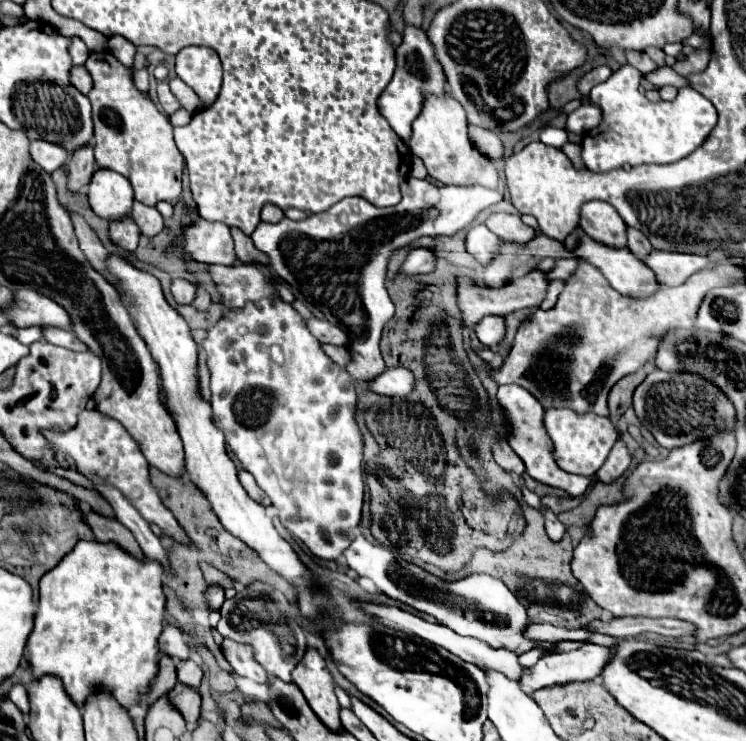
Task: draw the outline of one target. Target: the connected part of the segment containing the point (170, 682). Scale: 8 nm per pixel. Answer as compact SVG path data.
M160 656L160 670L158 670L152 686L148 688L146 696L150 700L158 700L160 696L166 696L176 682L178 682L178 678L176 678L176 662L170 656Z

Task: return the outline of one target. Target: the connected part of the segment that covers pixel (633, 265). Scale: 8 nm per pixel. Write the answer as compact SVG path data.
M580 234L578 236L578 246L572 250L574 256L578 260L584 260L588 264L592 264L594 268L598 268L606 280L610 282L612 288L616 288L618 292L622 294L628 294L628 296L638 296L638 298L644 298L646 294L652 294L658 290L658 282L656 282L656 276L652 274L652 270L648 270L648 266L644 266L642 260L638 260L630 250L626 248L614 248L614 246L606 246L606 244L600 244L596 240L592 240L590 236L586 234Z

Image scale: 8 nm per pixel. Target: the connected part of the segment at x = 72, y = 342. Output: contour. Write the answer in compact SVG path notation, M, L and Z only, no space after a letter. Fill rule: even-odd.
M46 326L46 328L42 328L42 338L44 338L46 342L50 342L50 344L56 344L56 346L62 346L62 348L68 348L68 350L74 350L74 352L84 352L84 350L88 350L70 330Z

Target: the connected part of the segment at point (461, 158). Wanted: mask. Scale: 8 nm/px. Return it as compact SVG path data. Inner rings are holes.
M428 94L424 98L422 110L412 124L412 136L406 144L410 152L424 162L428 174L442 184L460 184L460 186L480 184L486 188L498 188L498 172L494 164L472 146L468 138L466 112L460 106L460 102L456 102L450 94L444 96Z

